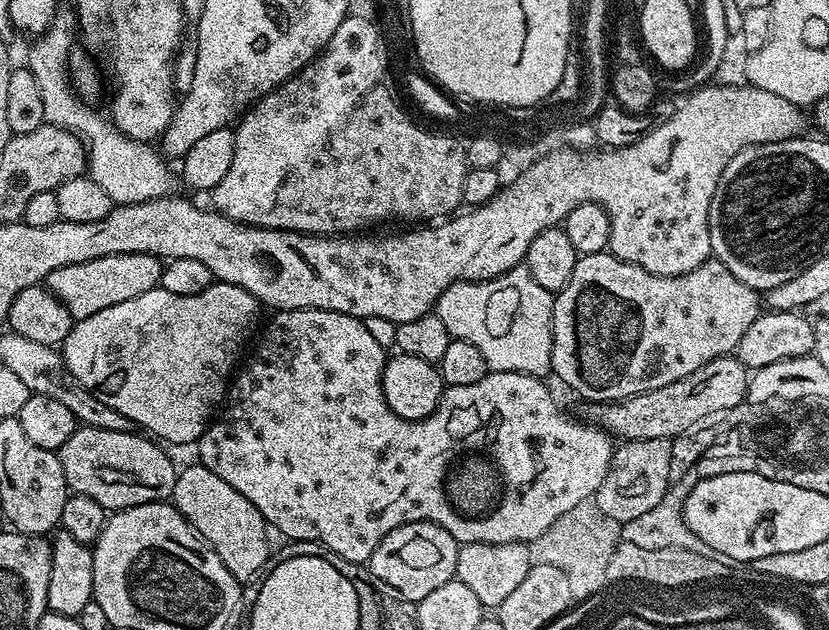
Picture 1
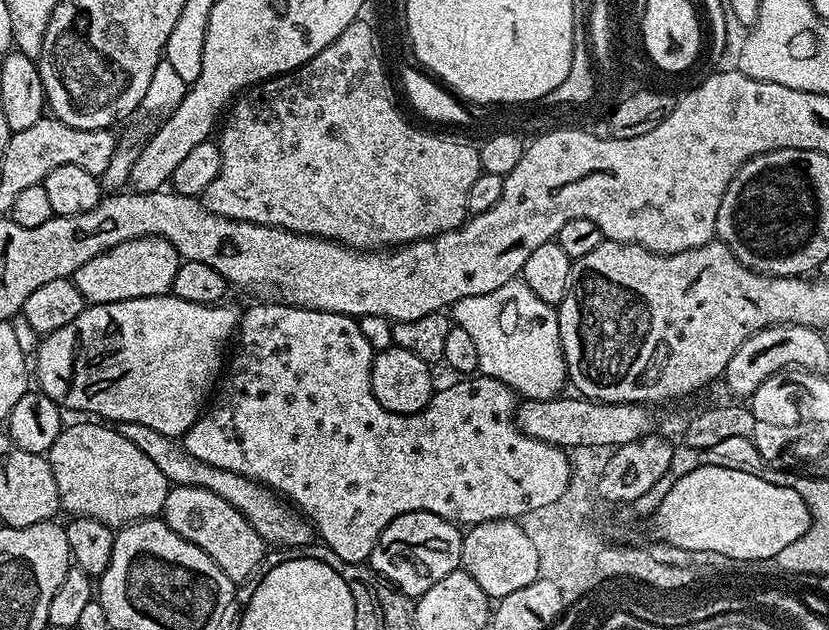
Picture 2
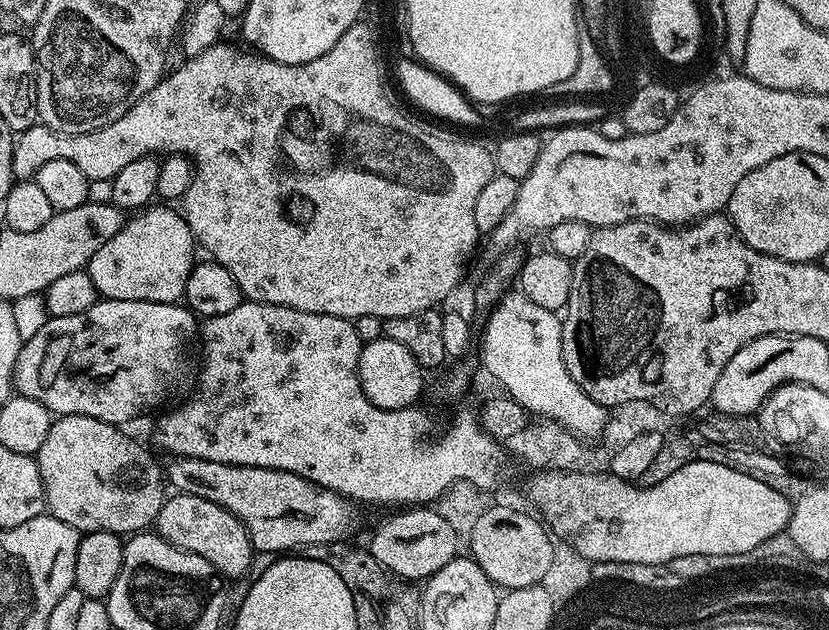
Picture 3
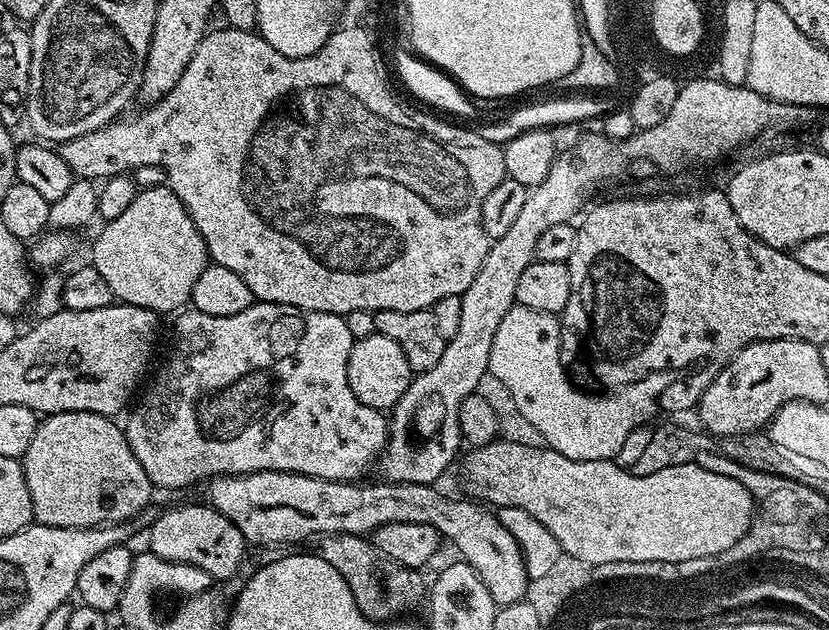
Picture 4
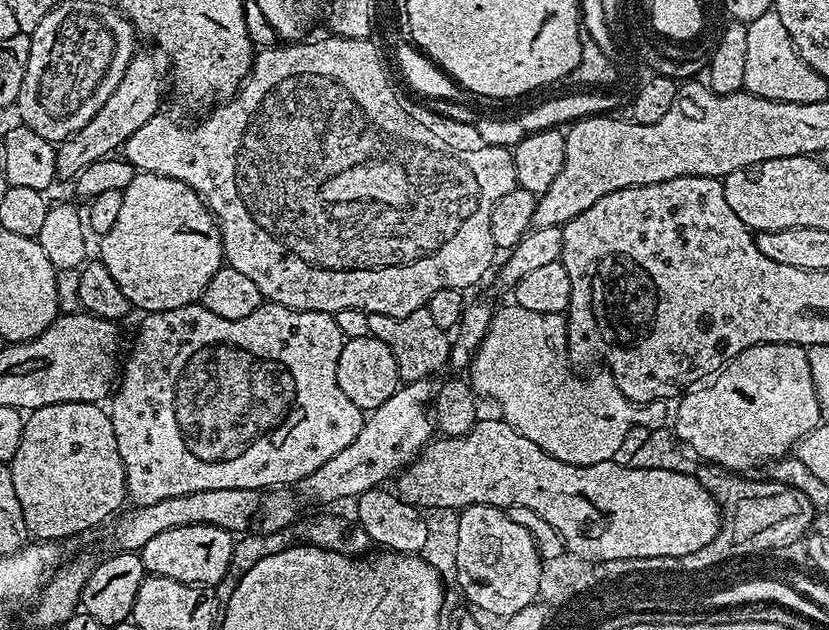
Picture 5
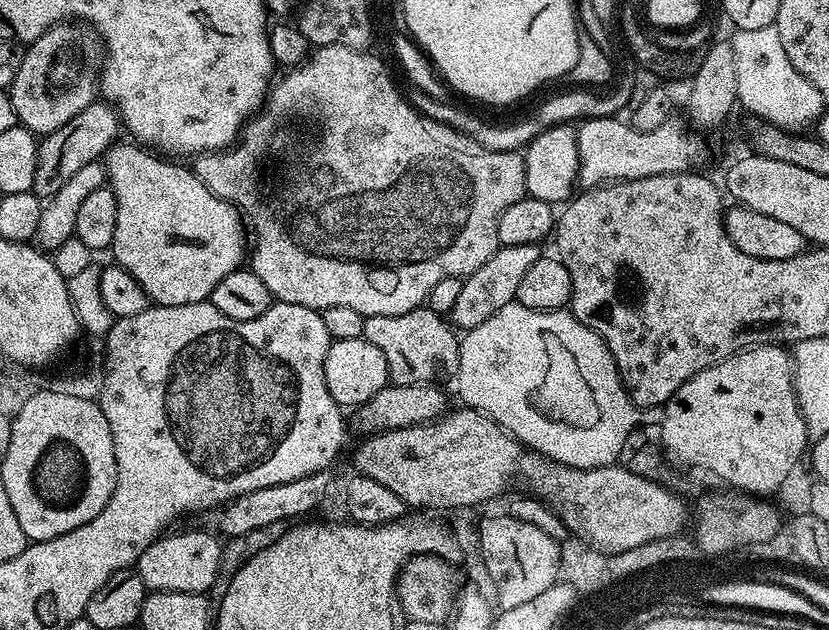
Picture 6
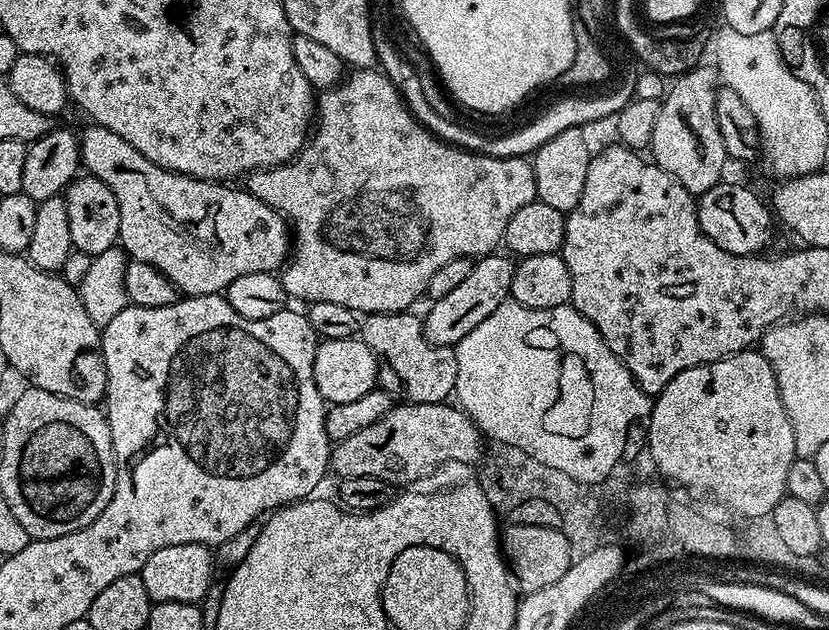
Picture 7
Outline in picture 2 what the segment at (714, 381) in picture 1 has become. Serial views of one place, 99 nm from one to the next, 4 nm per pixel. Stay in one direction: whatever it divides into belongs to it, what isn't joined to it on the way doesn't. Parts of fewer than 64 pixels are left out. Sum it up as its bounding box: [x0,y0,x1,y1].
[516,394,653,449]

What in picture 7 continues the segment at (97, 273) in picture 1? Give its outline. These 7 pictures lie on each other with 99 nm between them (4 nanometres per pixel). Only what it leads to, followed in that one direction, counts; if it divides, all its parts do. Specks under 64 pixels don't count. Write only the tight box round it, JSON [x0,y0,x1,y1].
[78,123,290,296]

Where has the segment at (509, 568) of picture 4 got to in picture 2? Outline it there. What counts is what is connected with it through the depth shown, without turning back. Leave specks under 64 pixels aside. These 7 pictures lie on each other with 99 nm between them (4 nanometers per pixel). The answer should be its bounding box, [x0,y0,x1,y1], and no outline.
[115,422,314,548]

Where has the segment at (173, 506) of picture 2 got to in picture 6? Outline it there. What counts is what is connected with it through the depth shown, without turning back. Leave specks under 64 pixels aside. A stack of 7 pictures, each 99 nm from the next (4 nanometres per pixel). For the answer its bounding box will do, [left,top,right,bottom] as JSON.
[135,531,221,594]

